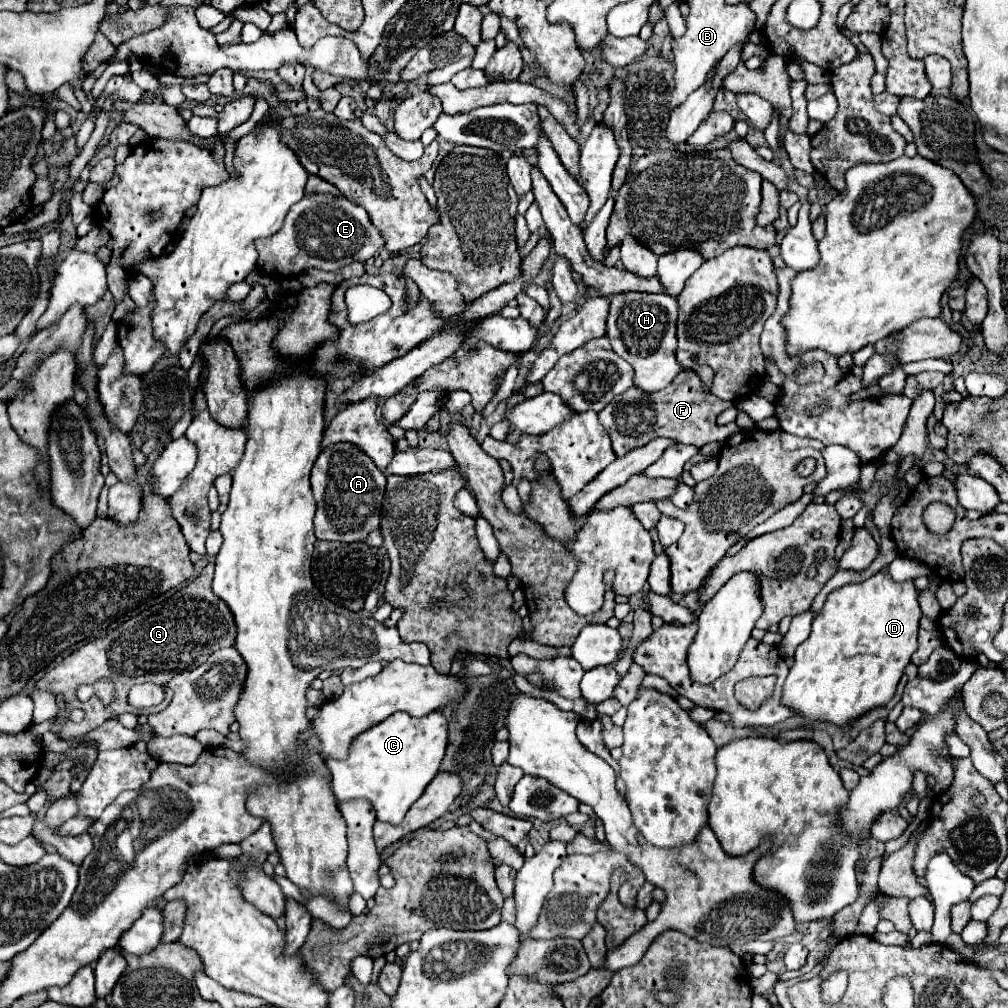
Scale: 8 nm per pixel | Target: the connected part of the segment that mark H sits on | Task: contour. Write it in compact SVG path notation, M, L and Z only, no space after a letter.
M625 292L611 296L611 312L607 318L607 336L613 350L631 364L635 376L633 386L651 394L663 390L675 378L675 322L677 322L677 300L667 294L641 294Z

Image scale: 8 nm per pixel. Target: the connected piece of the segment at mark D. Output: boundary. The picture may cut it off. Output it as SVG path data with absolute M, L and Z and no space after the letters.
M887 570L877 572L865 582L847 584L831 592L823 610L813 618L811 636L795 650L795 664L789 668L783 684L781 704L807 720L829 722L843 730L849 730L855 718L887 704L895 694L905 666L911 662L911 654L917 650L917 630L921 618L917 594L919 592L911 580L899 584L891 580Z

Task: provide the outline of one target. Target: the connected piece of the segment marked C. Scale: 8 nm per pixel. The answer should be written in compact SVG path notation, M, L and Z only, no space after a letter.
M395 712L387 720L357 736L351 742L349 756L345 760L325 760L333 778L333 794L339 802L357 798L369 800L377 820L399 824L407 814L407 808L411 808L411 804L423 794L425 786L437 776L445 746L447 720L441 712L431 712L423 718Z

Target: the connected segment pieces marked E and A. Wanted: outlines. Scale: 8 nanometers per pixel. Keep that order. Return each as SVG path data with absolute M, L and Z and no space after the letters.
M307 194L299 204L291 206L285 224L277 234L257 240L257 268L275 278L299 276L309 268L339 270L355 260L367 262L383 244L381 232L373 226L363 206L357 206L343 196Z
M339 442L323 448L311 470L311 488L317 500L315 536L319 540L337 540L347 544L365 542L367 534L379 528L385 476L355 444Z

